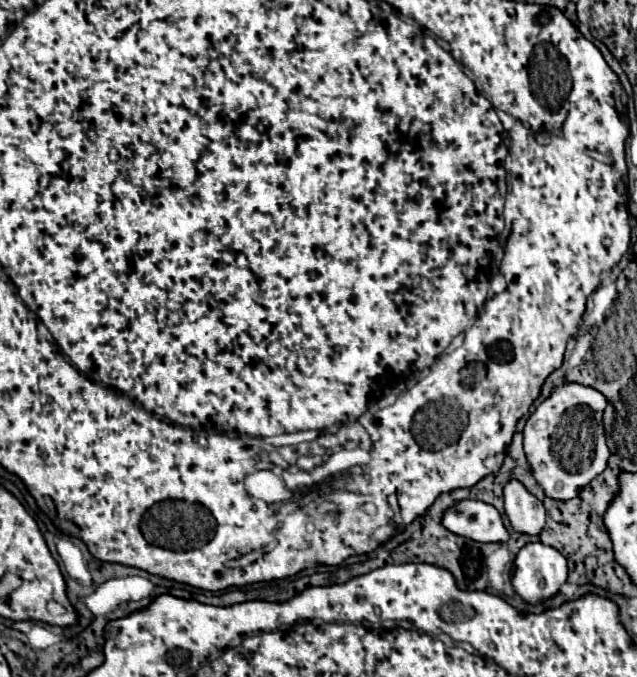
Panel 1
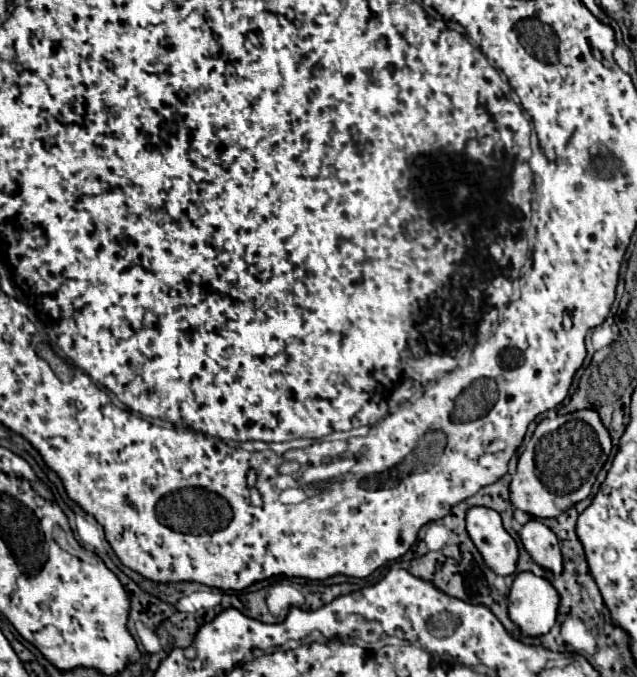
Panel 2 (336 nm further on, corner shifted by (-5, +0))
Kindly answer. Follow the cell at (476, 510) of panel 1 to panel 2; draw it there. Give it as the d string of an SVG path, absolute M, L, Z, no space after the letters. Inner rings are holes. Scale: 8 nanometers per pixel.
M471 507L465 521L467 533L485 563L497 575L513 575L517 563L517 543L505 531L499 513L489 507Z

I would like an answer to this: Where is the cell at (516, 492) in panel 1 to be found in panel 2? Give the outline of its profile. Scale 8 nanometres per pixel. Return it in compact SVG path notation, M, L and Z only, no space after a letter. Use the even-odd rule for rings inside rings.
M529 519L521 529L519 537L523 541L523 547L527 553L545 569L551 569L553 573L561 573L563 563L561 563L561 551L555 533L543 525L537 519Z

